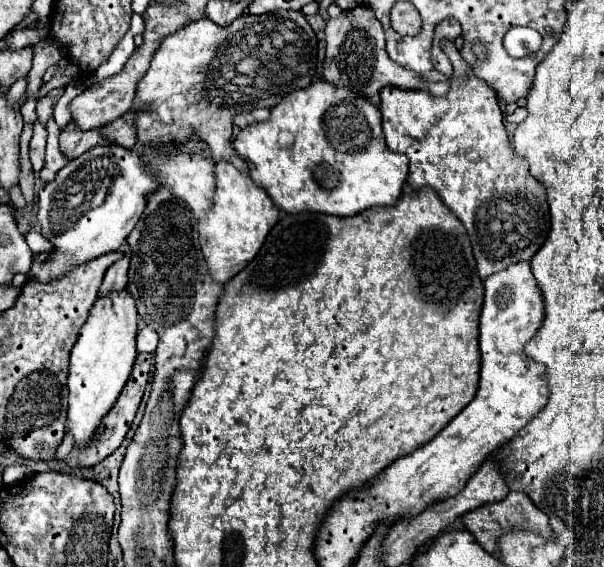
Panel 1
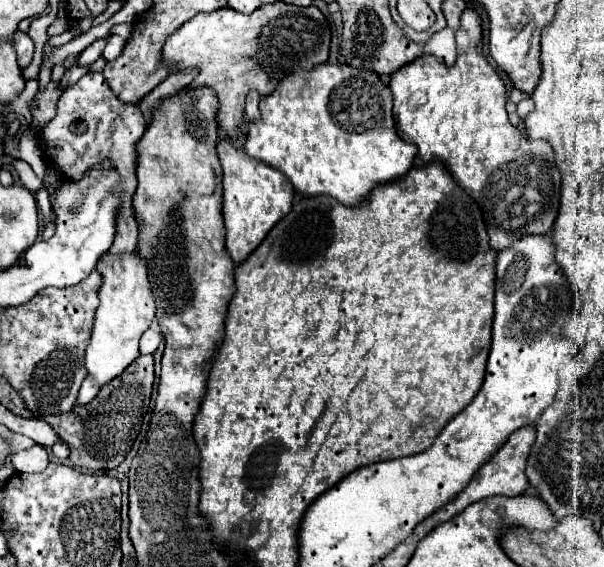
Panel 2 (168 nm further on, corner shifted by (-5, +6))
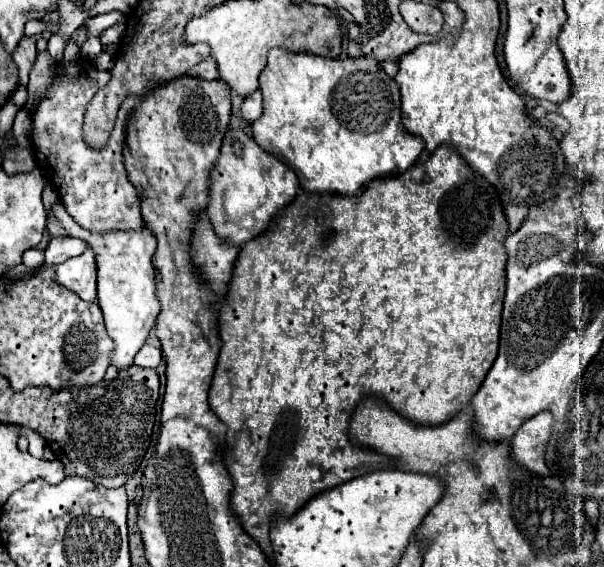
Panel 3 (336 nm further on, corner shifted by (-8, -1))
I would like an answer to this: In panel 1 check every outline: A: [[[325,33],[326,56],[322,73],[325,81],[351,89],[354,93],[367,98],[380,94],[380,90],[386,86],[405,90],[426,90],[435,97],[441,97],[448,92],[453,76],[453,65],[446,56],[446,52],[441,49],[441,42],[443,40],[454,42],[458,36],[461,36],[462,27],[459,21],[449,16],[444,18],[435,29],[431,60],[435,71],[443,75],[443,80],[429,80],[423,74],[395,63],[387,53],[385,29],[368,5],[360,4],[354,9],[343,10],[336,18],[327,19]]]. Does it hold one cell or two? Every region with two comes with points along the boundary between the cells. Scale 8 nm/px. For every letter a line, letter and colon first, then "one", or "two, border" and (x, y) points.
A: one

